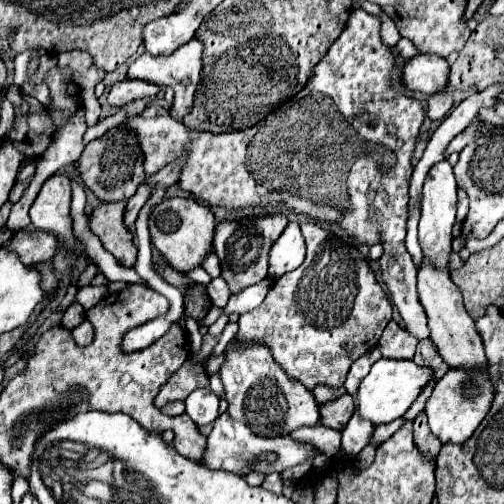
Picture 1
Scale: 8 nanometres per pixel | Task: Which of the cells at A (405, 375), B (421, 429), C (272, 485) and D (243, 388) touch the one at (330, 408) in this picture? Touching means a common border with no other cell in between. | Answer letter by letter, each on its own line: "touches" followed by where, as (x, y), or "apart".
A: touches (355, 405)
B: apart
C: apart
D: touches (318, 413)

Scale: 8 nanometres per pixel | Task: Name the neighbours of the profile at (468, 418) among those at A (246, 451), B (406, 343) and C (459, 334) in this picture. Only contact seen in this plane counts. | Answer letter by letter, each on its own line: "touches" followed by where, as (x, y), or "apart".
A: apart
B: apart
C: touches (467, 369)

